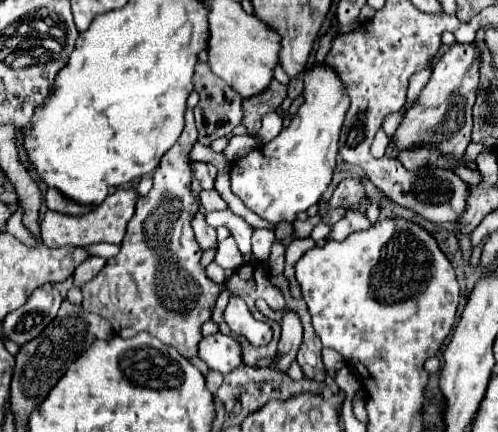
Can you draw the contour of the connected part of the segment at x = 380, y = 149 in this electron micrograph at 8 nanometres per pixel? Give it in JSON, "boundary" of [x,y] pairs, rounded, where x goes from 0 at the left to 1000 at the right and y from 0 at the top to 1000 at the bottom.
{"boundary":[[[761,301],[761,306],[753,310],[753,324],[749,324],[749,333],[745,333],[745,356],[749,356],[753,366],[765,366],[765,361],[773,356],[773,343],[777,343],[777,333],[781,333],[781,315],[777,315],[769,301]]]}

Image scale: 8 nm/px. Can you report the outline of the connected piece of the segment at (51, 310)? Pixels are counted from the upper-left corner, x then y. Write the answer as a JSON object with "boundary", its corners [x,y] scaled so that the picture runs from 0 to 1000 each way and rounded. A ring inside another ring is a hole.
{"boundary":[[[90,657],[74,667],[42,713],[14,727],[6,741],[10,782],[46,801],[54,787],[78,778],[78,769],[86,769],[86,759],[114,731],[122,694],[127,690],[110,662]]]}

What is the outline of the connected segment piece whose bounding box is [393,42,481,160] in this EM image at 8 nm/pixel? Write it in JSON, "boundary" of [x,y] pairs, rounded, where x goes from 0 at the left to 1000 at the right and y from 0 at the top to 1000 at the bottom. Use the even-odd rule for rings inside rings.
{"boundary":[[[910,102],[865,162],[857,199],[845,208],[837,236],[817,255],[809,282],[793,306],[797,347],[825,343],[837,333],[869,333],[886,352],[914,366],[930,366],[930,352],[942,333],[942,310],[950,296],[946,250],[954,241],[954,218],[962,199],[962,157],[966,157],[966,116],[946,102]]]}

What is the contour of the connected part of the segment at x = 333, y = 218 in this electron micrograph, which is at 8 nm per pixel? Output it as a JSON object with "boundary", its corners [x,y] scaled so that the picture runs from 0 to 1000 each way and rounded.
{"boundary":[[[645,458],[641,463],[641,495],[645,495],[645,509],[653,519],[673,519],[681,505],[689,505],[693,481],[665,481],[665,472]]]}

